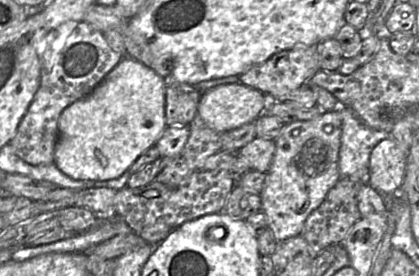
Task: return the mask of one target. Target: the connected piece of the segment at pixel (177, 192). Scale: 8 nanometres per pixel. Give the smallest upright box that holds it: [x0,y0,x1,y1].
[112,151,236,246]

